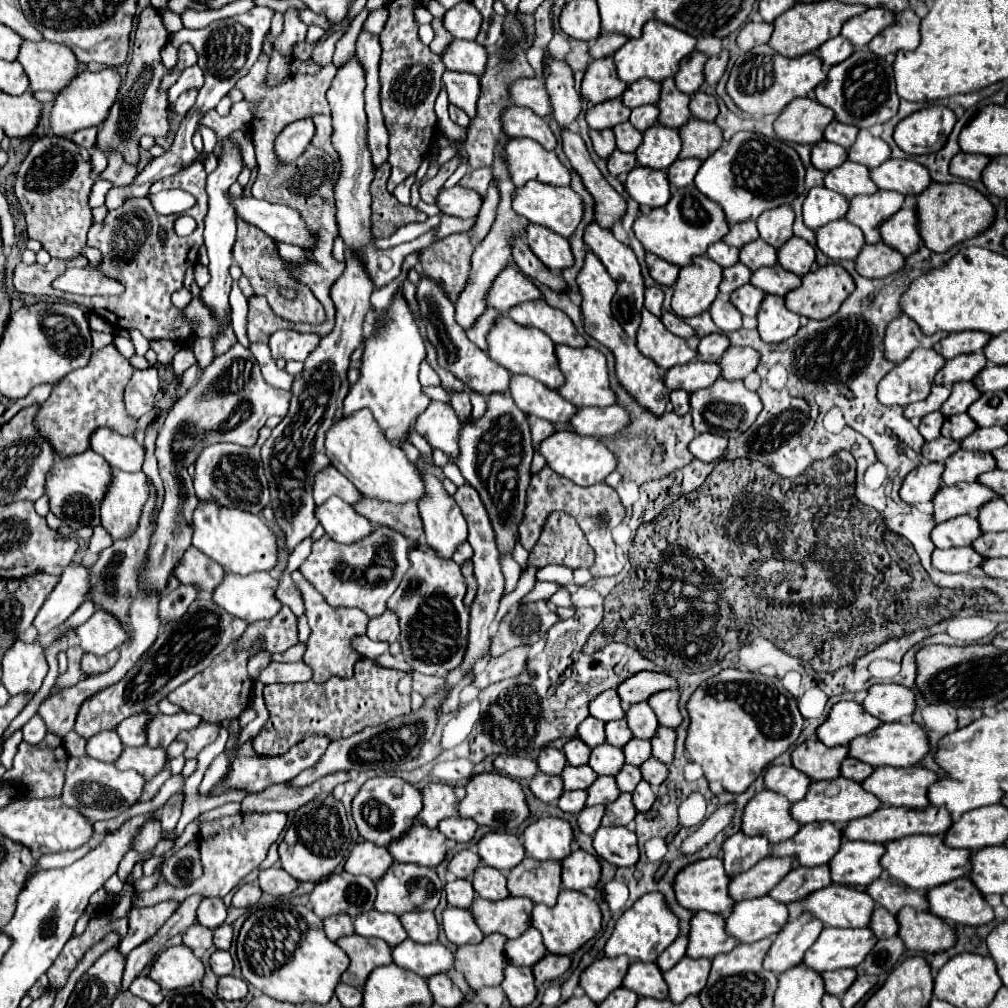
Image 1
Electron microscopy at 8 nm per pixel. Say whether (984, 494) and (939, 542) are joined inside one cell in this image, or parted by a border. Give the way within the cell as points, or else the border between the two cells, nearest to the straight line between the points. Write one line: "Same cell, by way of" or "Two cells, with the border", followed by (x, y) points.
Two cells, with the border (937, 523), (947, 522), (952, 518), (956, 518), (956, 516), (976, 516)

